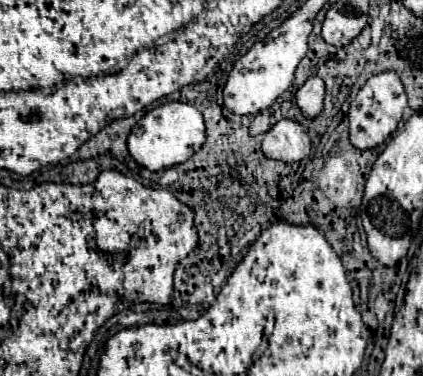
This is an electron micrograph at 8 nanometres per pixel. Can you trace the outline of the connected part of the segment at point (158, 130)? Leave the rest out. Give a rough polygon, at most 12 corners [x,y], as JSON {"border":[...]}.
{"border":[[172,101],[140,119],[128,151],[148,171],[188,161],[204,117]]}

